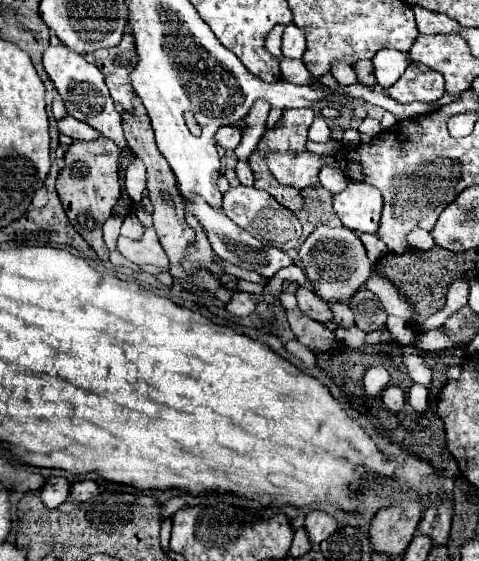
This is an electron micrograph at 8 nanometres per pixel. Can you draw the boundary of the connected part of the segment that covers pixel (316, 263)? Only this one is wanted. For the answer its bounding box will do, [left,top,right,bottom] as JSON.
[299,225,371,303]

